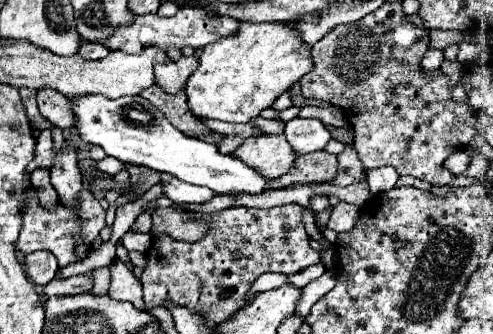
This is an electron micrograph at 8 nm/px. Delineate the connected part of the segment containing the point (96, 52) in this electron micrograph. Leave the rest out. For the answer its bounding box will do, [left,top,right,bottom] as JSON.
[80,43,110,59]

